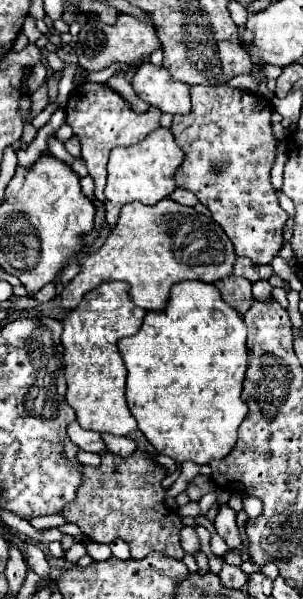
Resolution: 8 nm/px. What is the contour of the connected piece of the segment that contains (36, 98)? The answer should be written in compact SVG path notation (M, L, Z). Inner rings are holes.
M43 85L39 91L35 91L31 95L31 107L29 107L29 115L27 115L27 121L33 121L33 117L37 113L41 113L49 103L49 97L47 97L47 85Z

